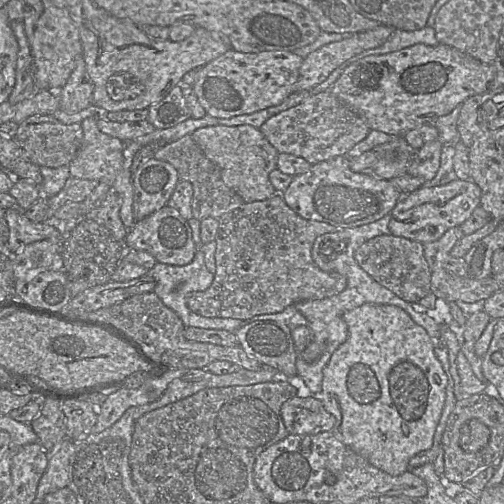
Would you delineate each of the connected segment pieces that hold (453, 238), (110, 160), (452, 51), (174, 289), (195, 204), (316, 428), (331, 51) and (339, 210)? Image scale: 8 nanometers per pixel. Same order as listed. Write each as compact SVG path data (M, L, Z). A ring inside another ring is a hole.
M460 227L450 228L437 241L424 244L424 255L431 273L431 293L447 302L461 300L466 303L475 303L486 300L499 291L499 287L492 276L479 280L468 277L464 258L455 258L451 255L451 249L463 236L464 233Z
M88 117L81 122L83 141L79 152L69 164L71 177L102 181L113 186L118 174L125 169L125 142L103 133L97 126L96 117Z
M416 44L402 50L364 57L349 65L331 87L331 91L357 113L370 130L403 136L411 129L450 113L471 96L484 92L495 77L493 64L484 64L466 53L444 44Z
M202 248L196 249L194 259L187 265L173 266L157 262L153 268L148 270L146 275L151 276L156 282L153 293L155 293L167 307L172 309L179 316L186 328L197 327L204 329L217 329L235 333L243 326L242 320L203 317L194 313L188 307L187 303L190 294L193 292L202 292L207 290L214 279L214 274L212 274L205 266L204 252L202 251Z
M185 135L159 147L153 157L173 165L179 173L180 180L186 180L192 184L191 207L195 219L201 221L204 218L213 217L218 220L225 213L237 209L245 203L240 195L225 185L219 167L205 156L191 135Z
M314 395L287 400L281 407L281 417L291 435L316 435L332 431L335 425L335 417Z
M381 24L375 29L354 33L346 39L328 43L311 52L300 67L295 91L310 90L322 83L345 61L362 51L382 45L394 30Z
M341 155L312 165L306 173L293 177L289 187L282 193L283 200L302 218L326 222L339 228L351 228L369 224L387 214L391 214L404 194L396 189L390 180L379 179L352 171L349 161L350 158L347 155Z

